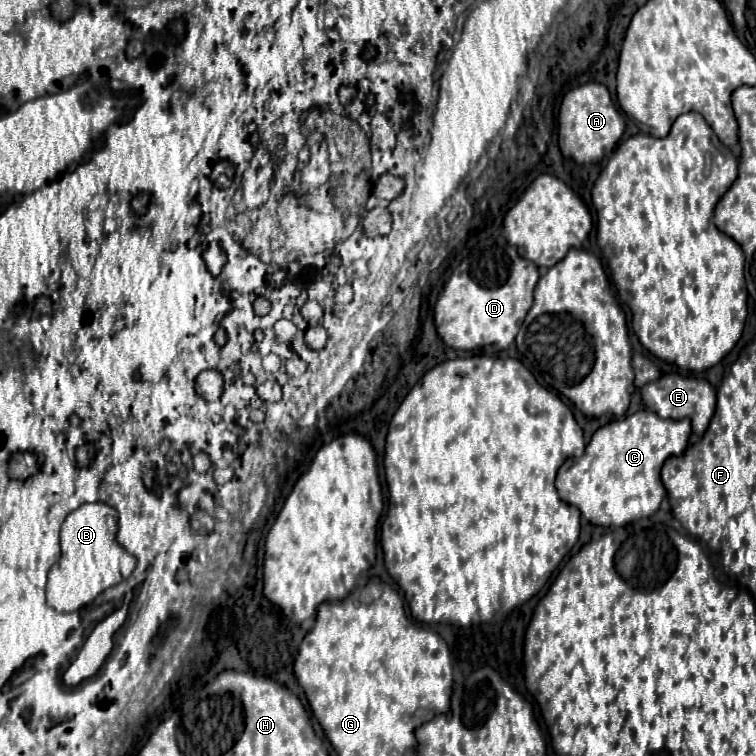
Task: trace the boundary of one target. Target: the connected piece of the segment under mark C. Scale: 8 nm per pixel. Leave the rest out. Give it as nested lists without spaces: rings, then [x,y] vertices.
[[[639,410],[635,414],[625,416],[623,420],[611,420],[609,424],[595,430],[581,458],[567,460],[559,468],[555,488],[567,504],[577,506],[581,514],[591,524],[597,524],[597,526],[623,526],[623,524],[629,524],[631,520],[651,516],[667,494],[661,484],[659,470],[669,456],[679,456],[687,450],[689,434],[691,434],[689,420],[665,420],[651,410]]]

